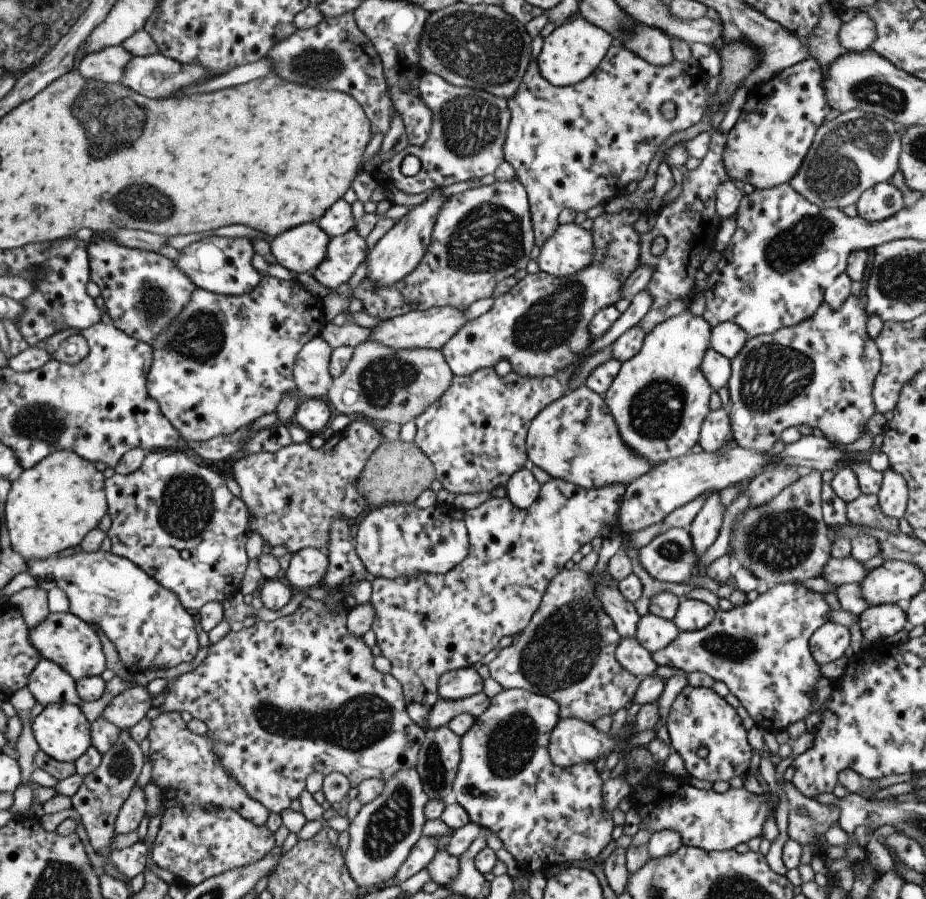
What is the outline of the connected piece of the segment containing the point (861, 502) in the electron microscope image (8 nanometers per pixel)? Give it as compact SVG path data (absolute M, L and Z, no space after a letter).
M859 495L851 502L845 503L845 516L852 525L863 525L872 529L899 533L897 519L886 517L878 507L877 495Z

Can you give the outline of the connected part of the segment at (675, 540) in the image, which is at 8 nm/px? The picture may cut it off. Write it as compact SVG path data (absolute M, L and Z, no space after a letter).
M681 528L659 533L636 552L636 557L640 567L659 582L679 584L693 575L692 542Z

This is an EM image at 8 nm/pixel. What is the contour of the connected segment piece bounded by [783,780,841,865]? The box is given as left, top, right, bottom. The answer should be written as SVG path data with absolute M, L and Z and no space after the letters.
M784 781L783 791L788 800L788 815L787 815L787 836L795 840L801 846L801 856L799 856L799 865L809 864L811 858L816 851L815 842L820 835L823 835L827 829L837 822L841 810L838 806L831 804L820 804L812 798L803 796L799 790L792 785L791 782Z

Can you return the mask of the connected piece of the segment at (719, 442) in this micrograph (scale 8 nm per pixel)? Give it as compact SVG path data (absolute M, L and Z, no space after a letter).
M719 407L710 410L700 424L697 444L706 453L717 453L731 436L728 413Z

